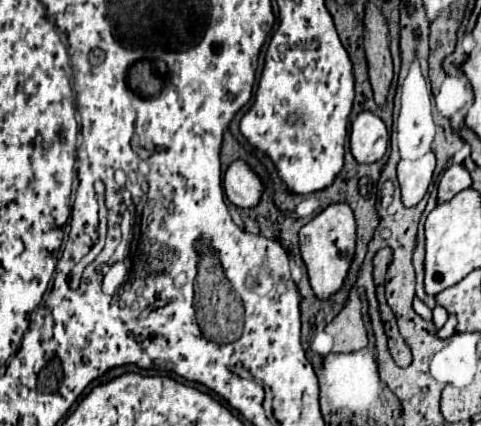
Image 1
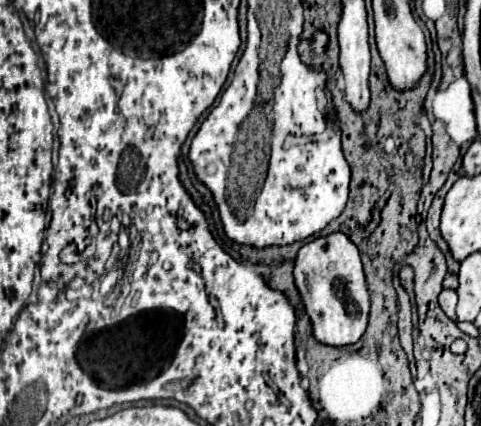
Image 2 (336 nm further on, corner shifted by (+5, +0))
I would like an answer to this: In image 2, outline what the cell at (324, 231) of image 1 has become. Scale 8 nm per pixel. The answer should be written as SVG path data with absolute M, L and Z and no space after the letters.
M332 232L304 244L296 256L294 278L304 308L312 320L316 340L332 346L346 346L360 340L366 330L370 300L358 246L346 234Z

